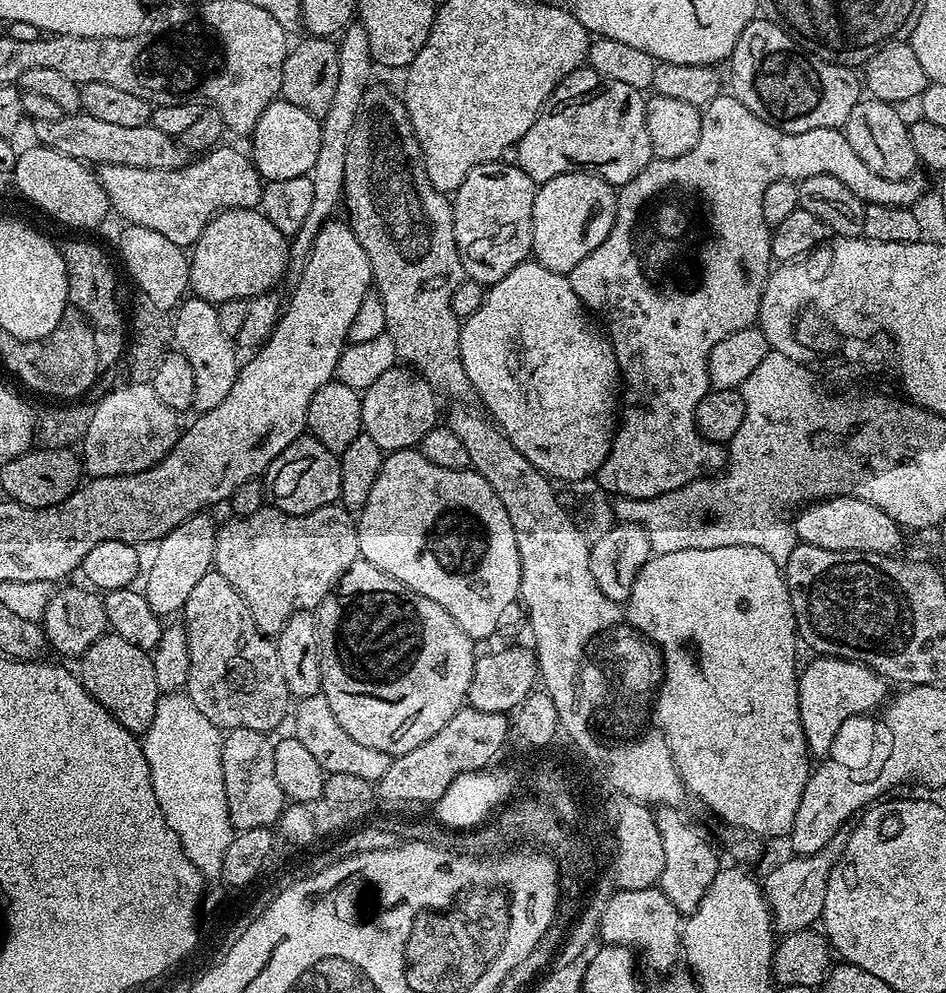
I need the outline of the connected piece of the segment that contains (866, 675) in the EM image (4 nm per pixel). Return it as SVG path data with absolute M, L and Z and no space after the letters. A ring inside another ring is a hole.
M821 655L812 659L816 660L810 661L805 668L803 665L798 672L798 708L809 753L824 758L832 745L836 726L851 716L875 713L885 703L890 684L865 664L853 660Z

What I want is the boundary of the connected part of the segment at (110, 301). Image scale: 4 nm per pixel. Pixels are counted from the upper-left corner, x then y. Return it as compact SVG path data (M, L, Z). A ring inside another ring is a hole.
M88 240L59 241L58 247L66 262L71 307L81 312L94 330L94 347L101 369L111 369L121 363L130 335L125 313L124 316L120 313L120 304L116 301L116 272L112 269L112 260L98 245L91 244Z

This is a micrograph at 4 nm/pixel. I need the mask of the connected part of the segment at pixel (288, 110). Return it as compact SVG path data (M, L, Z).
M278 98L266 106L250 137L252 165L260 171L261 180L267 182L309 175L318 159L320 129L321 121L317 117L288 100Z

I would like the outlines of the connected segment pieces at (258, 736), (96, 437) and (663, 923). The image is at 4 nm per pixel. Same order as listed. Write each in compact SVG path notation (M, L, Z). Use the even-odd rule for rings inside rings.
M233 728L224 736L222 782L226 782L226 806L236 832L272 828L286 809L286 797L274 778L273 737L266 732Z
M121 383L120 388L116 388L113 392L108 392L96 404L96 409L90 412L86 420L86 427L82 437L82 445L84 444L84 452L82 451L82 468L89 477L95 478L97 476L133 476L135 472L141 472L147 468L152 468L156 463L166 455L171 448L176 444L176 437L180 435L182 428L181 425L176 425L178 420L177 413L170 410L170 406L166 406L166 402L162 402L162 398L158 398L158 394L154 394L151 384L126 384Z
M659 887L646 890L616 890L609 895L608 905L600 919L599 939L604 944L620 944L623 948L631 948L638 954L641 965L645 964L656 974L667 974L677 967L676 959L682 956L682 913L666 898L666 894Z

